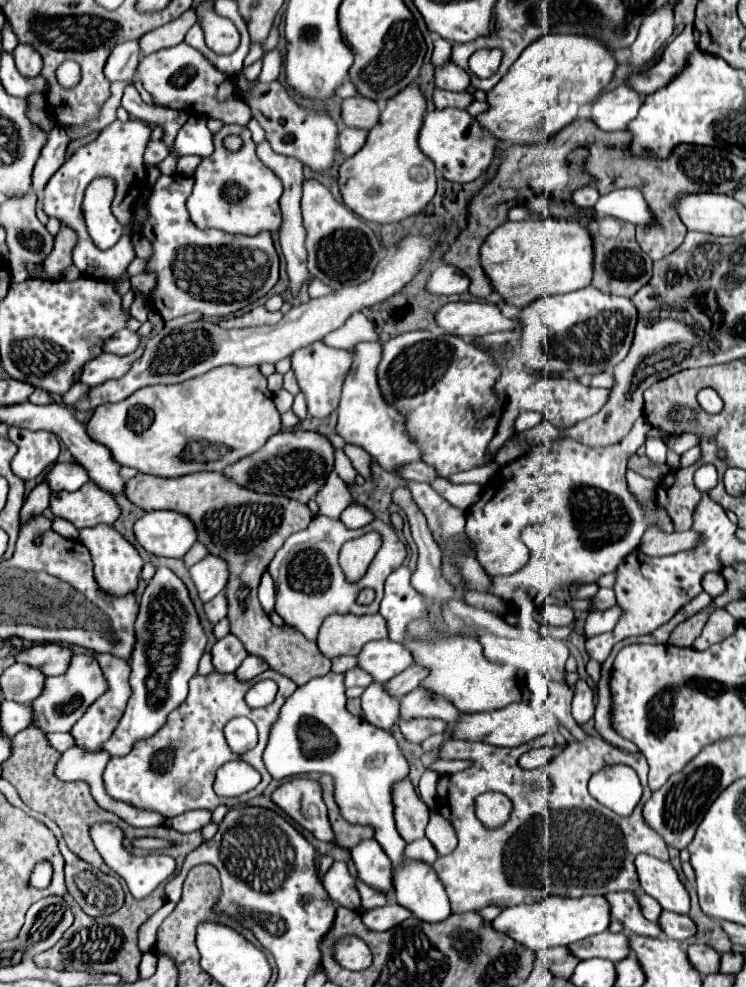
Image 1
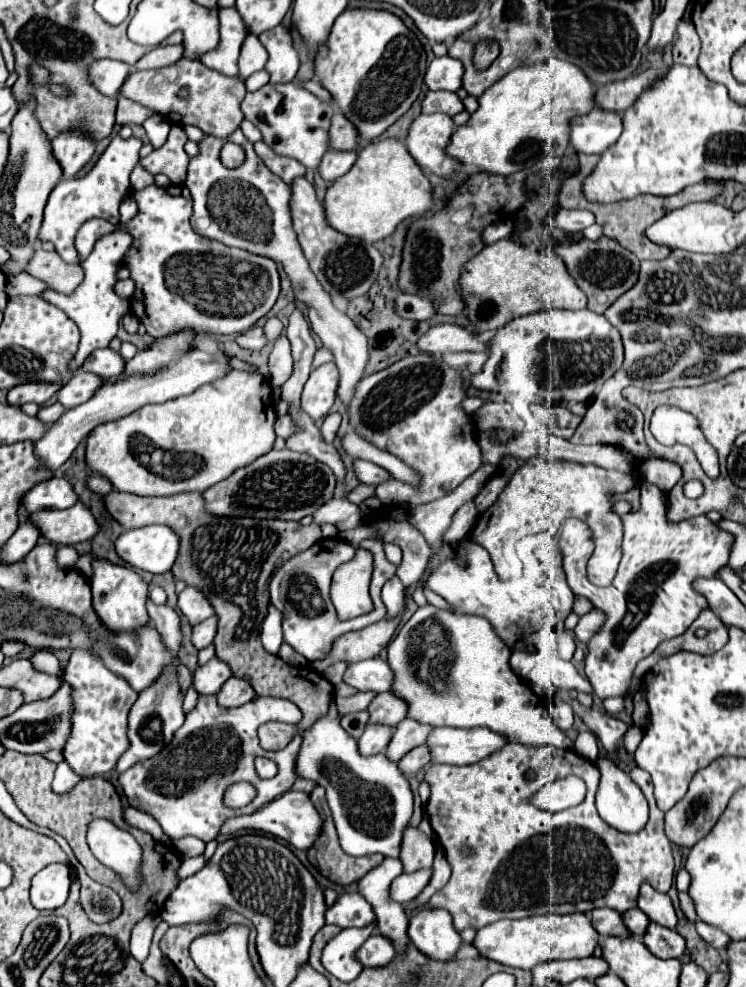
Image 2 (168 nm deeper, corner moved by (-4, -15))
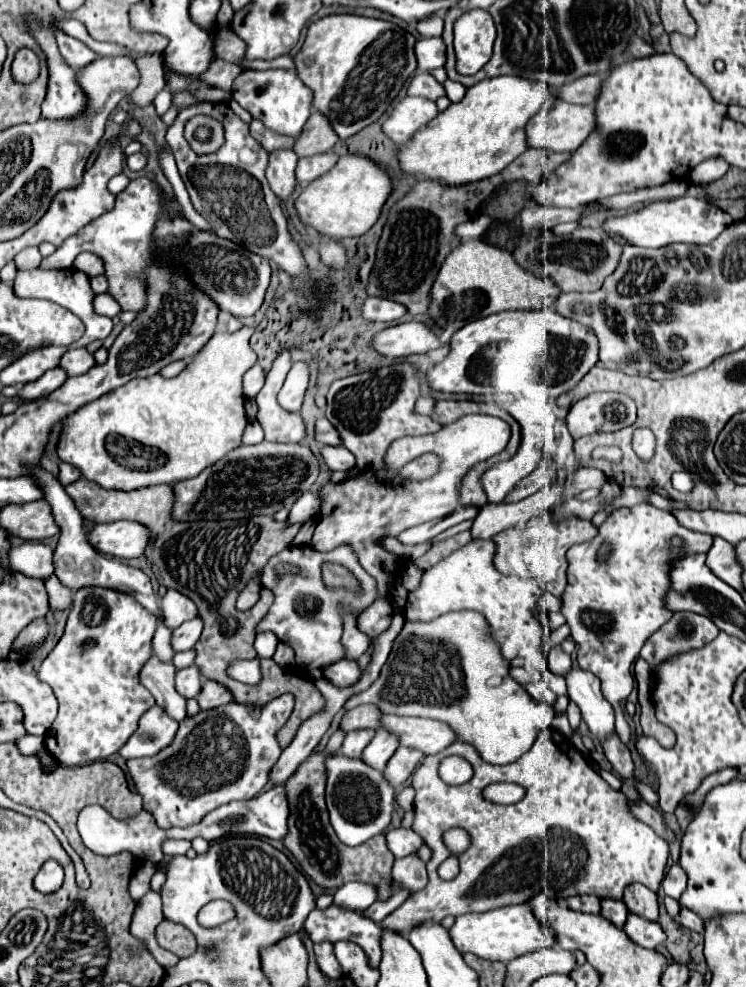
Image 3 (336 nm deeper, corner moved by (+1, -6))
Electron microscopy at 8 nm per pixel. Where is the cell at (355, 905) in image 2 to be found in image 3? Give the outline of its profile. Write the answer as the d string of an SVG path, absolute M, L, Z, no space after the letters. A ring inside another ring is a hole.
M329 906L325 910L315 908L303 928L313 942L323 942L323 940L351 940L357 942L365 954L369 956L369 964L373 968L379 966L381 960L381 926L367 918L363 912L357 910L341 910L341 906Z

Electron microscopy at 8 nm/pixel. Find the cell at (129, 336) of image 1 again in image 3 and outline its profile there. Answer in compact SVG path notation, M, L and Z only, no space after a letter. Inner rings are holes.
M71 348L61 358L61 368L67 370L69 376L79 376L89 372L95 366L95 356L87 348Z

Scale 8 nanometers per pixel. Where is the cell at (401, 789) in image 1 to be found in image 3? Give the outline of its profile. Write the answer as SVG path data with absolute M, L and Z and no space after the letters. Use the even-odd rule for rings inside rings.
M409 854L393 864L393 880L399 882L401 888L417 892L427 884L427 868L425 862L417 854Z

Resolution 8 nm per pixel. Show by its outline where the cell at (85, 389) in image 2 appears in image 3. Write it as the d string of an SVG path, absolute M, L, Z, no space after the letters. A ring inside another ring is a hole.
M53 368L53 370L45 372L39 380L35 380L35 382L31 382L31 384L25 384L25 386L21 388L19 396L21 396L23 400L37 400L37 398L43 398L43 396L51 394L53 390L61 388L67 378L69 378L69 376L65 374L65 370Z

